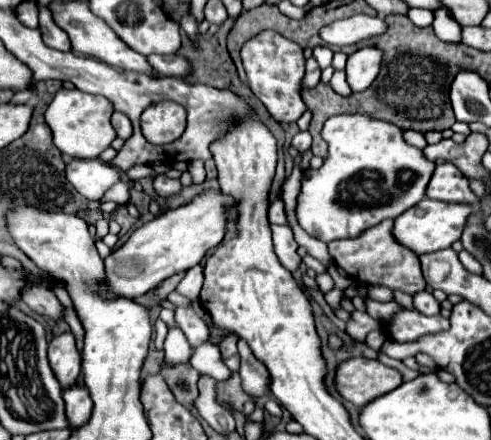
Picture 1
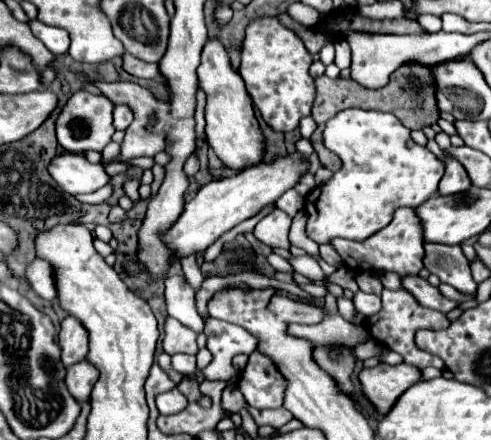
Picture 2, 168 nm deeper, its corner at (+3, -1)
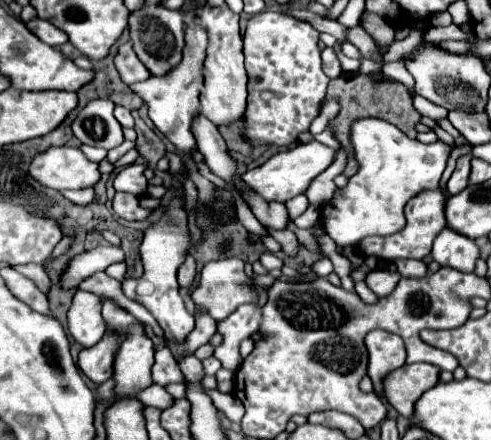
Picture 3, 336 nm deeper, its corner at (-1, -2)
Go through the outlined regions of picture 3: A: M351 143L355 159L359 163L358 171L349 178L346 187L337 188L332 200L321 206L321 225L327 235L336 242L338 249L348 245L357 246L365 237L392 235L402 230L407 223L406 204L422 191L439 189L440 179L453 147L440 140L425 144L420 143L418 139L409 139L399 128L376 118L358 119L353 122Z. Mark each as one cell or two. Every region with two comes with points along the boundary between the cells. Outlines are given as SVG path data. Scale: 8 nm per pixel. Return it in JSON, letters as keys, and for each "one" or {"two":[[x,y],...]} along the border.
{"A":"one"}

